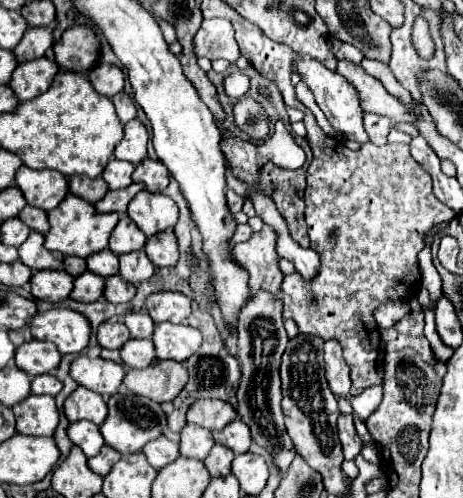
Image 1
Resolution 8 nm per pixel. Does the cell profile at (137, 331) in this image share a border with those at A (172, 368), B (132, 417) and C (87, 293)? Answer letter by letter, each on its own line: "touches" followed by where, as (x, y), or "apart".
A: apart
B: apart
C: apart

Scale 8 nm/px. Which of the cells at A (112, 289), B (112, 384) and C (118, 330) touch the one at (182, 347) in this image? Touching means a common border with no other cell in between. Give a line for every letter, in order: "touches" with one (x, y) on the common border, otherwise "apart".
A: apart
B: apart
C: apart

